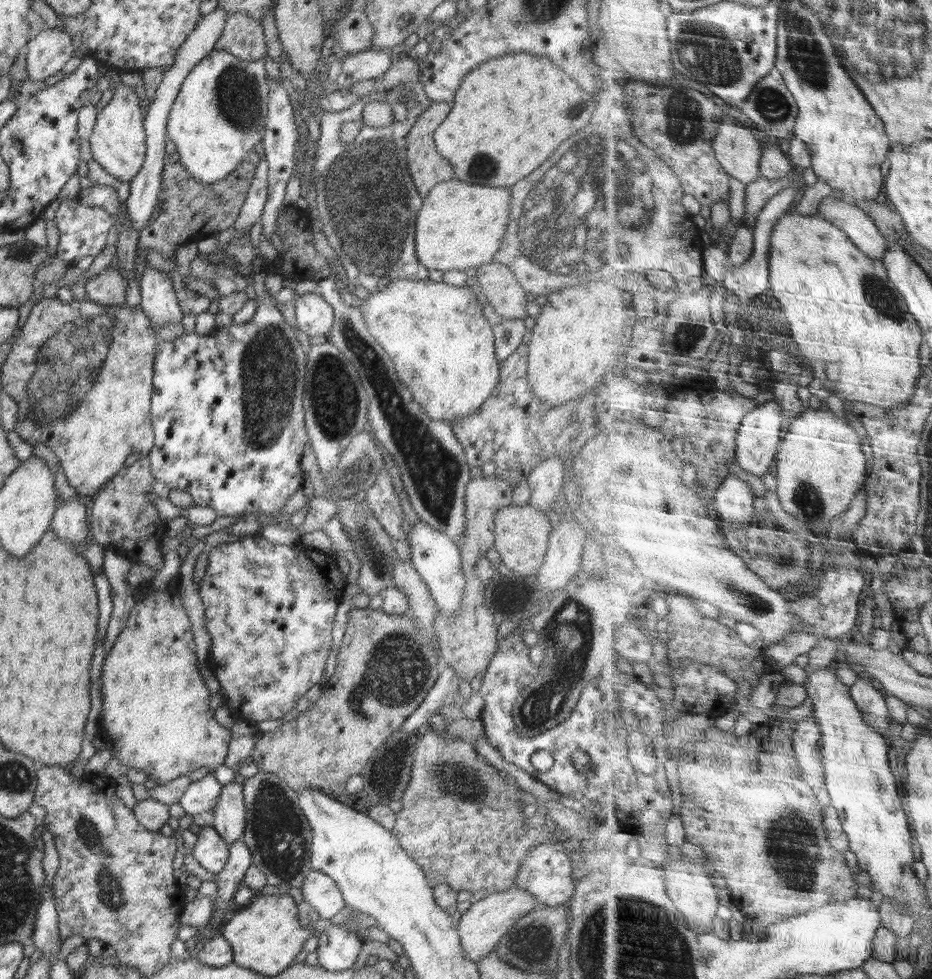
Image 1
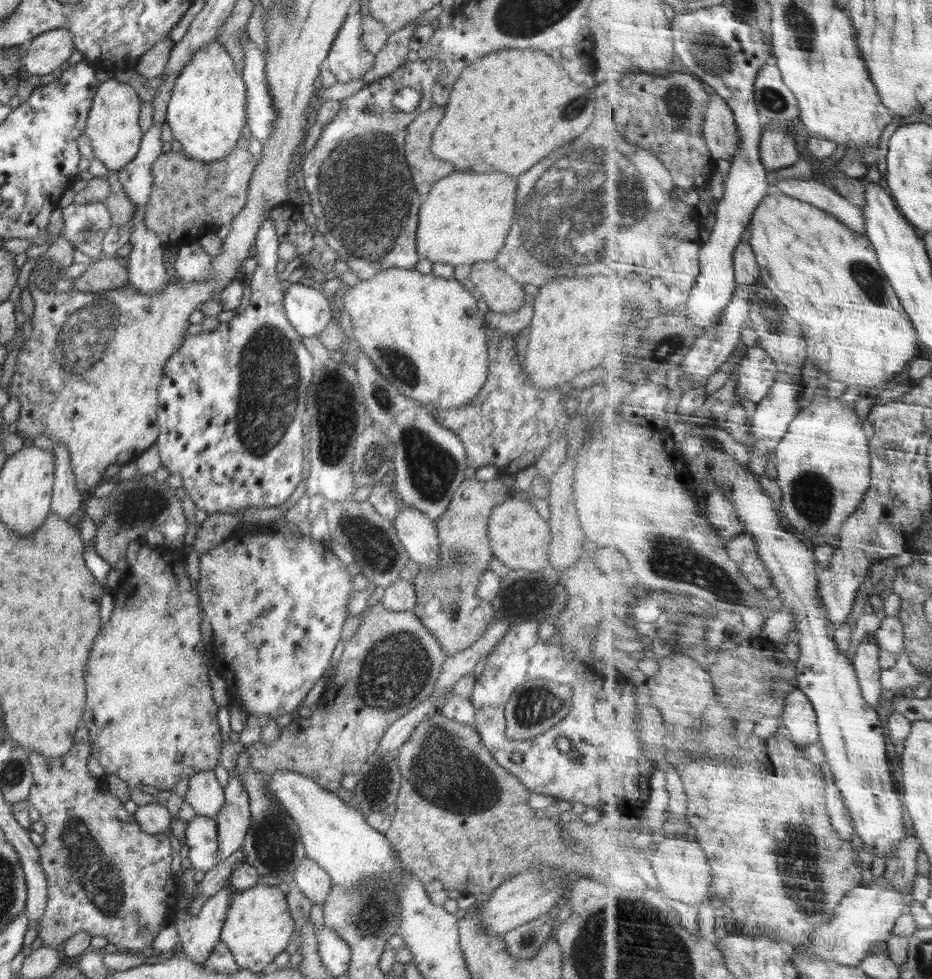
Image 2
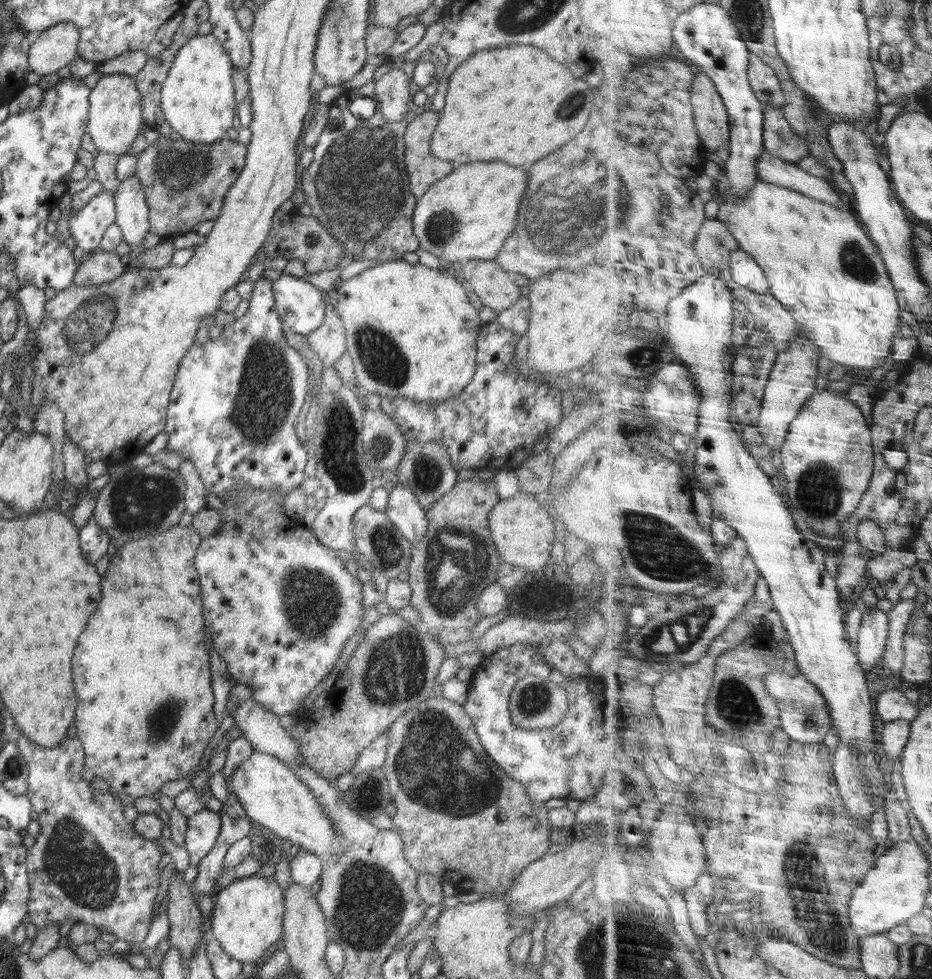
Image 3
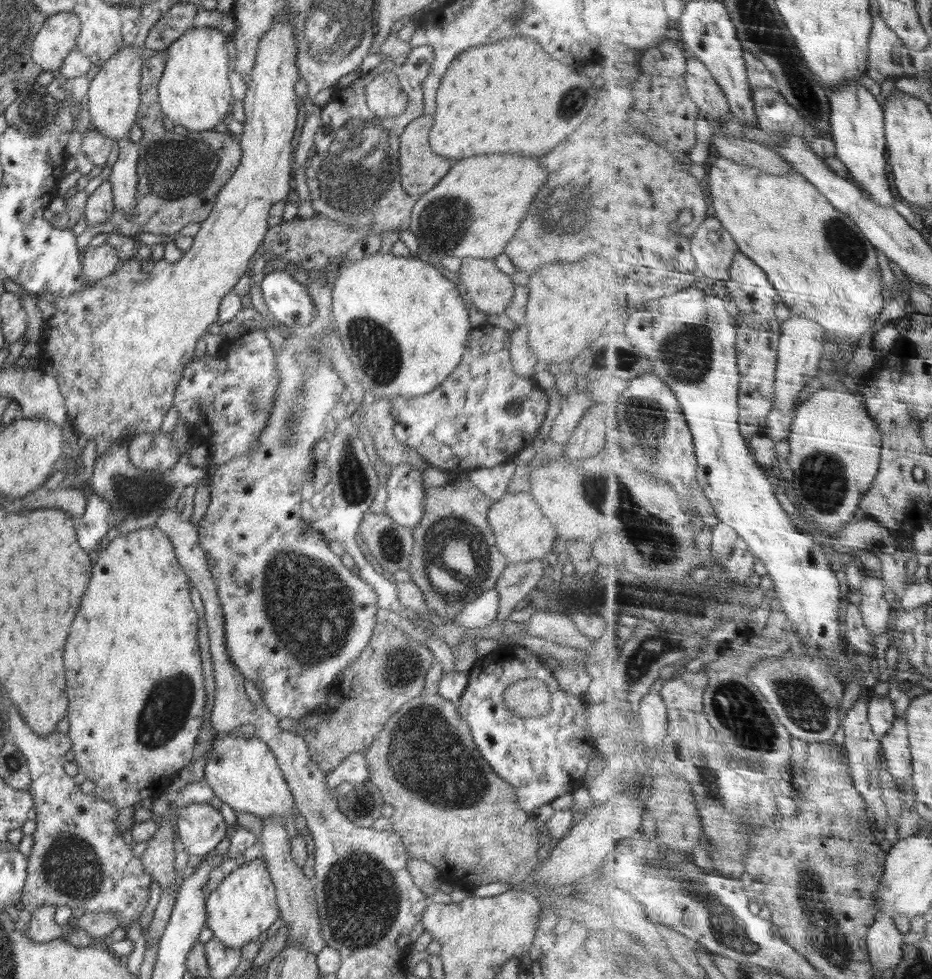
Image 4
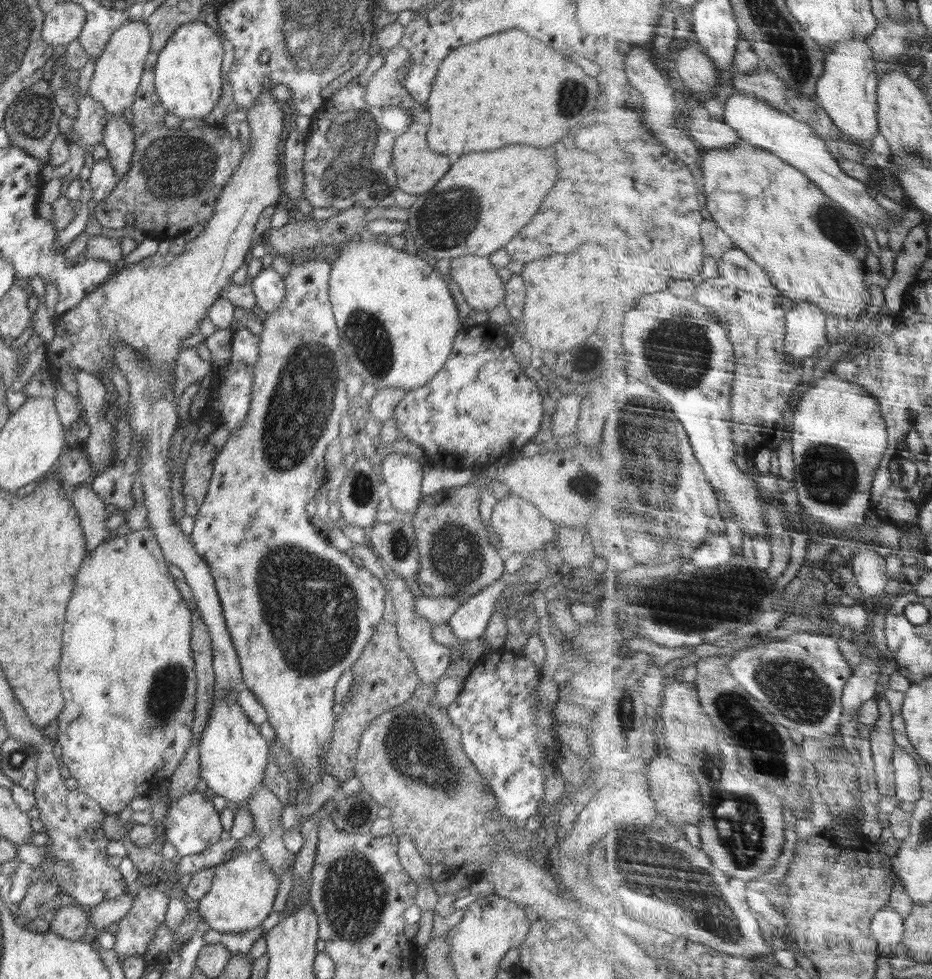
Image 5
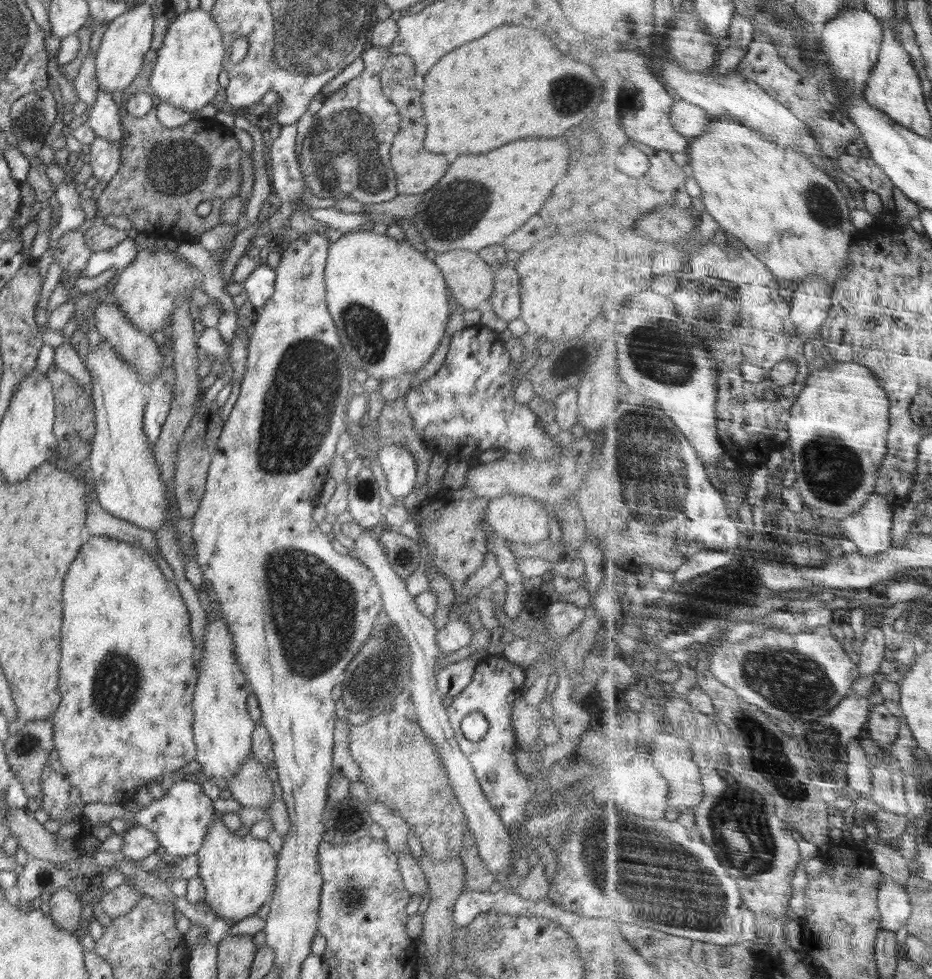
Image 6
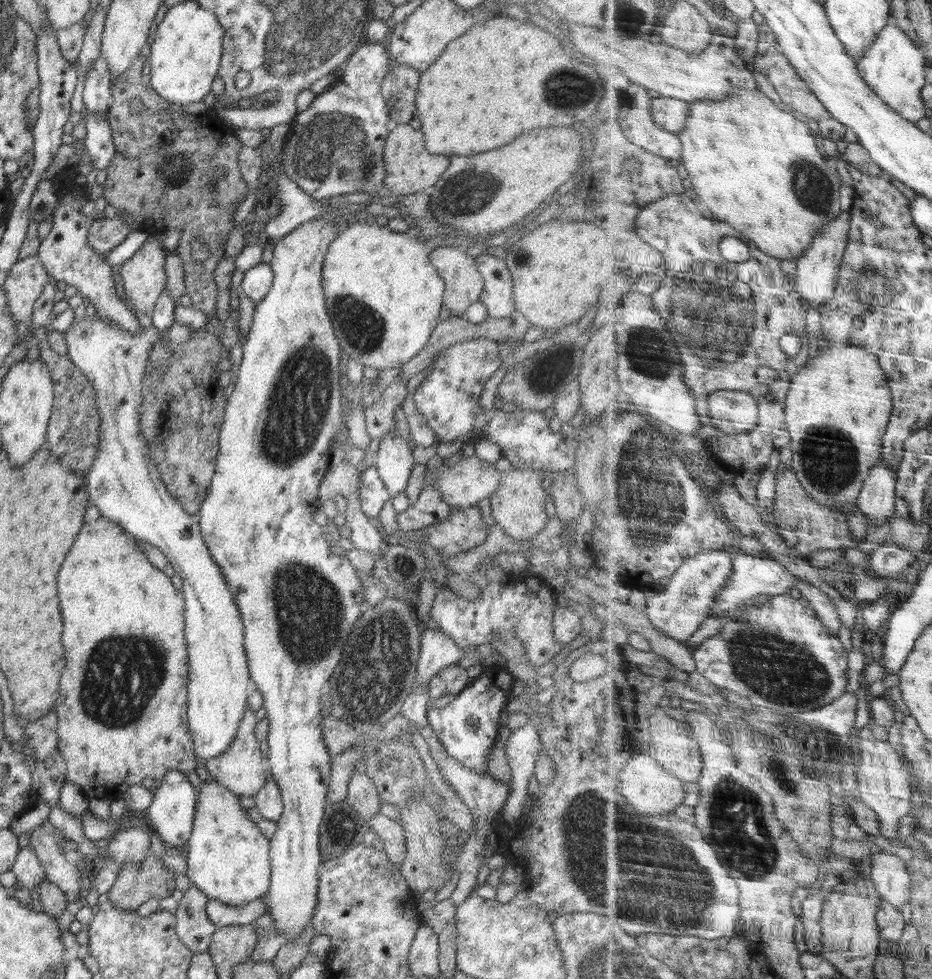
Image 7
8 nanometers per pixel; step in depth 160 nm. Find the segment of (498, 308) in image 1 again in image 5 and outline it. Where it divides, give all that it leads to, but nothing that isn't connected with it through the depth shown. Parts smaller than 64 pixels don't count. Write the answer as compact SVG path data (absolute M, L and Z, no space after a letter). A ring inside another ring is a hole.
M464 255L450 259L450 274L466 302L476 311L490 311L503 302L505 284L488 257Z

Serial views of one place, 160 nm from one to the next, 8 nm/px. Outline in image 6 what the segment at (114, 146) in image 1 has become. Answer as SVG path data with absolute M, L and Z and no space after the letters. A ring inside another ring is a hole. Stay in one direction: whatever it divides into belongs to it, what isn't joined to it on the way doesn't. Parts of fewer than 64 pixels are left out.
M140 2L138 6L126 10L122 16L112 20L104 32L95 56L95 65L99 89L106 94L112 94L114 90L126 90L138 76L145 53L151 49L154 22L149 4L150 2Z

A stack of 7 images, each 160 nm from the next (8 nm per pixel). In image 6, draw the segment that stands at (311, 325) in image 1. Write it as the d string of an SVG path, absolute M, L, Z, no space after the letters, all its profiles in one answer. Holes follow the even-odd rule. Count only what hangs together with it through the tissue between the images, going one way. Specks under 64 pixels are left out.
M259 264L243 282L243 287L256 310L261 309L275 291L275 269L267 264Z

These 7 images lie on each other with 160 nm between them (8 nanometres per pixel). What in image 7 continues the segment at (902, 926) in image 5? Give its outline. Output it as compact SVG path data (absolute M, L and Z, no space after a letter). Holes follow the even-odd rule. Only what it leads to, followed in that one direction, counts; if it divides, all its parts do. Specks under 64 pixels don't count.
M884 851L872 856L872 881L881 892L882 900L894 904L902 910L905 904L911 904L913 878L908 861L898 853Z

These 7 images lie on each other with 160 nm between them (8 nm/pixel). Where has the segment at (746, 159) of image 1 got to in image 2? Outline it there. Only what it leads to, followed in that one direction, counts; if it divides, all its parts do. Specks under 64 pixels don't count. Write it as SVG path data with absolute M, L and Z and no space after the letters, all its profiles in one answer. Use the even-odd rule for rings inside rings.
M711 89L712 100L707 108L705 139L717 159L733 162L741 145L740 127L736 113L728 101Z

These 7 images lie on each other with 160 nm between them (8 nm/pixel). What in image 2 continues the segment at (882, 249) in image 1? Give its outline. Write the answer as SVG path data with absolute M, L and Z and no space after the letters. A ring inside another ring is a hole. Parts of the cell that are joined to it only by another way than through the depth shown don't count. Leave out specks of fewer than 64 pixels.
M784 179L777 187L787 195L808 201L844 221L858 234L868 235L864 209L848 200L833 186L828 187L818 180Z

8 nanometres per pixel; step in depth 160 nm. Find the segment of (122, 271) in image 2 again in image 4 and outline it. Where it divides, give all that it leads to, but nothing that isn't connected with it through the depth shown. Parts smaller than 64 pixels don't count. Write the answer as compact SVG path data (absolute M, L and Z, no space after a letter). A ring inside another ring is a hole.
M108 243L95 247L88 246L82 253L82 270L90 282L95 282L112 274L116 270L118 260L116 249Z

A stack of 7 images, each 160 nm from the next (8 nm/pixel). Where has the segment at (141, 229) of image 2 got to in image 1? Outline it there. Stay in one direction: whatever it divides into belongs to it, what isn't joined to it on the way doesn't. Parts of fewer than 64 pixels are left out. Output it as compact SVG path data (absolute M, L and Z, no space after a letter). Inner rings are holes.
M148 266L141 273L138 272L137 283L141 294L139 307L157 327L182 322L185 315L168 274Z

